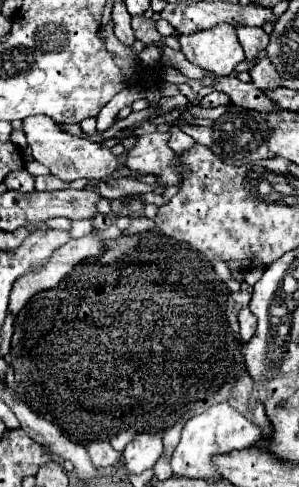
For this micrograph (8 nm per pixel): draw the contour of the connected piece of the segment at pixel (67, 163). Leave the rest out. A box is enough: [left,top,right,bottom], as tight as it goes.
[24,116,116,182]

